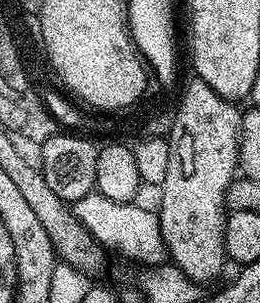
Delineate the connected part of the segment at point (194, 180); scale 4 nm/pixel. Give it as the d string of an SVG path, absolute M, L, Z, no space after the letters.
M192 84L188 88L182 112L179 113L179 124L175 126L174 155L167 180L161 185L163 193L159 196L157 215L170 263L176 264L184 275L196 282L217 279L223 272L223 263L229 260L223 237L229 215L227 191L240 171L239 135L242 133L243 112L236 101L226 100L208 84Z

